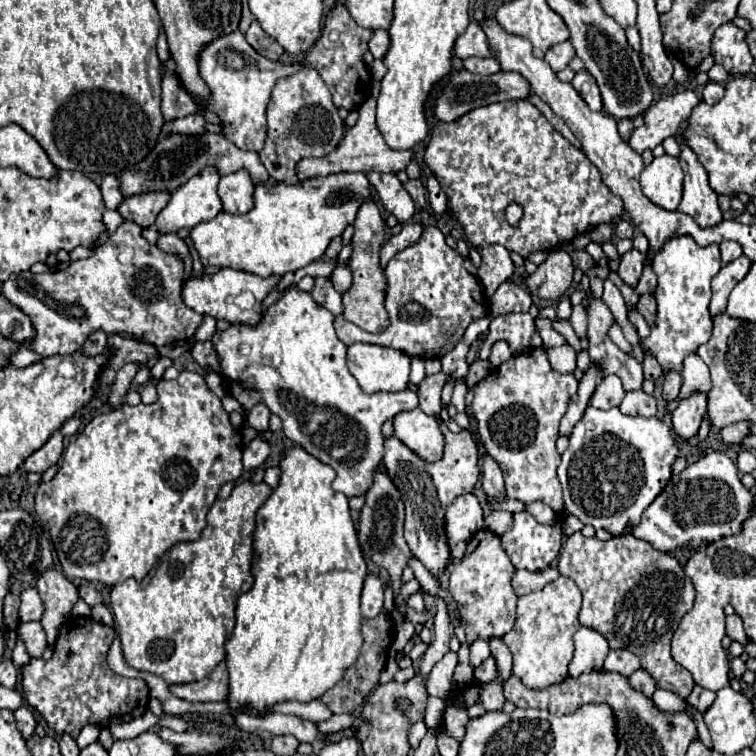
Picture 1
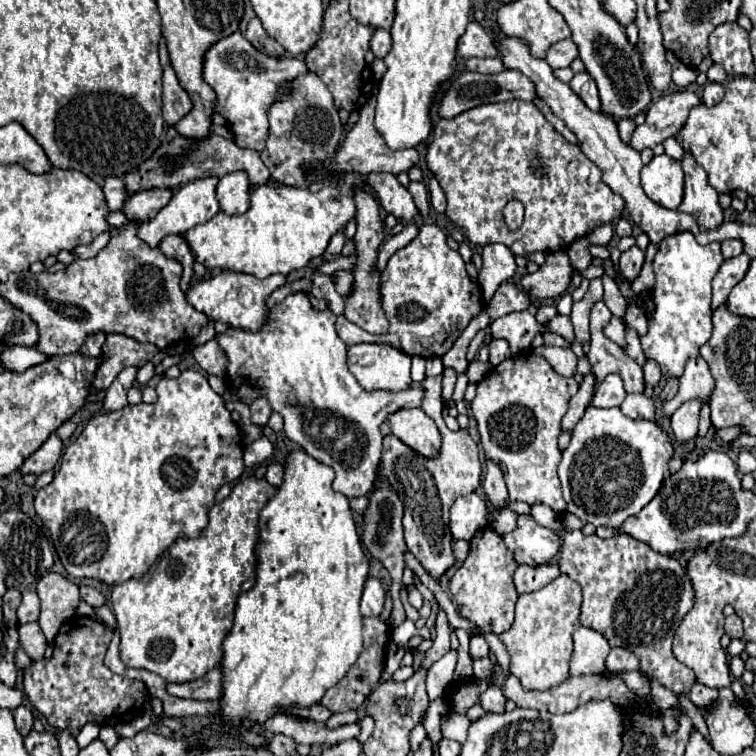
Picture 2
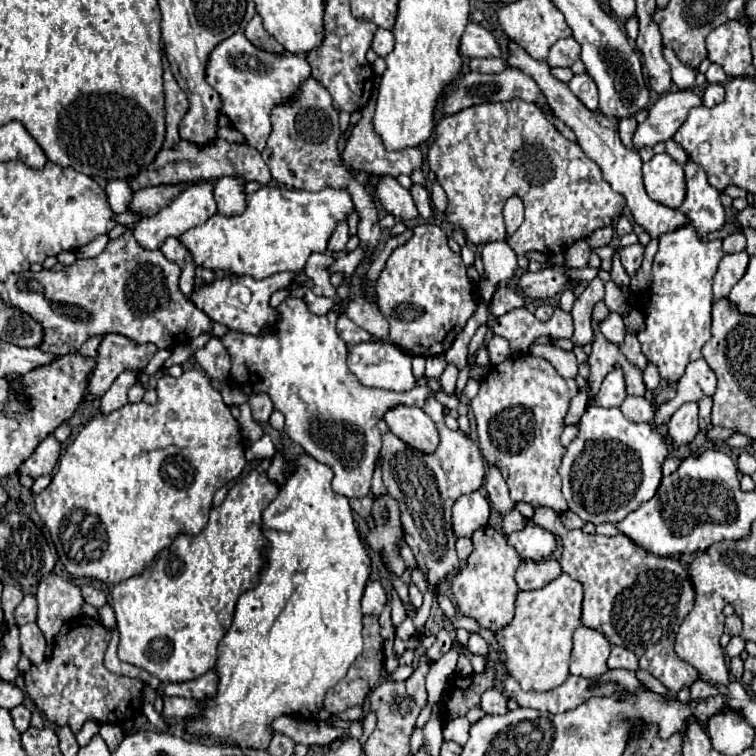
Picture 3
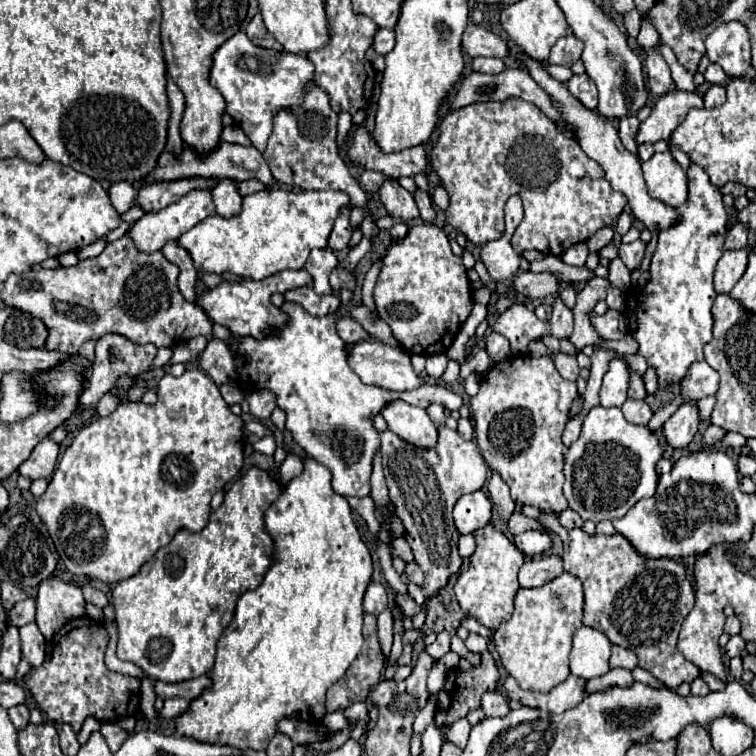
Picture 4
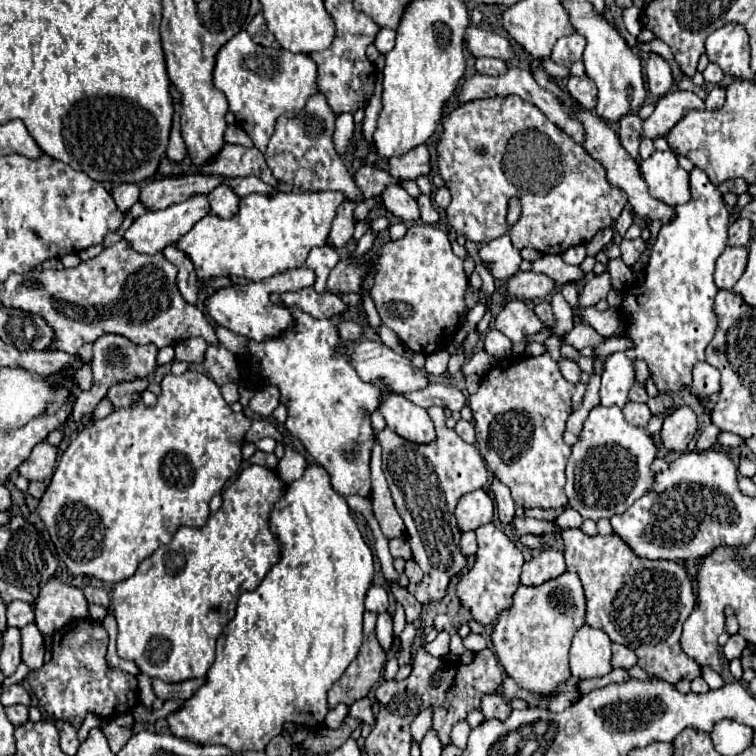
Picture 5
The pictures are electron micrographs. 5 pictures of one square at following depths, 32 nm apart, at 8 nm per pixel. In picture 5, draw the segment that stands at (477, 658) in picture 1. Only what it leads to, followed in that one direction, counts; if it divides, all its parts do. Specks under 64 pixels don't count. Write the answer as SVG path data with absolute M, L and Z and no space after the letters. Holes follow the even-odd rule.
M470 632L462 642L464 642L464 648L474 650L474 652L480 652L480 650L484 650L488 646L486 638L482 634L474 634L474 632Z

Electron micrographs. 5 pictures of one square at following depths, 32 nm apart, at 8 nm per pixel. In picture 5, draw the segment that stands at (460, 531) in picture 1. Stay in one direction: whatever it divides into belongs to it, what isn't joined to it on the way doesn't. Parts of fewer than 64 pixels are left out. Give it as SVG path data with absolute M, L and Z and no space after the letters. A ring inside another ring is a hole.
M482 488L462 496L456 508L456 520L462 532L486 526L488 522L492 522L492 518L494 518L494 498Z

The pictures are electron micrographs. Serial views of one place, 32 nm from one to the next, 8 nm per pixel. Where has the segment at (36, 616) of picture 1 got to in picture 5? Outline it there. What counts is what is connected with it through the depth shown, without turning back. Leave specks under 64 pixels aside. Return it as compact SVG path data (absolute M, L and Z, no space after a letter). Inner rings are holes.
M14 600L8 604L8 626L24 628L30 622L34 622L34 610L28 602Z

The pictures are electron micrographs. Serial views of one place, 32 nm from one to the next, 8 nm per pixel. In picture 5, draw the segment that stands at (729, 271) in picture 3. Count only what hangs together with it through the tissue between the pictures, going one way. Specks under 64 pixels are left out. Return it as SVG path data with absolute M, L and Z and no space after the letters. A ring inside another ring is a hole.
M726 246L724 252L716 260L716 286L718 288L732 288L736 280L744 274L744 264L748 260L746 246Z

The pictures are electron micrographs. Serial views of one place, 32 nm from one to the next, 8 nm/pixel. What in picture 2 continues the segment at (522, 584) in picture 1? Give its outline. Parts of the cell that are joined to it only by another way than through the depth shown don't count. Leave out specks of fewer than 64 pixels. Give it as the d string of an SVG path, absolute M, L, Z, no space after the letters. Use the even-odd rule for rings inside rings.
M546 562L540 566L522 564L522 566L518 566L518 570L514 574L514 584L516 584L516 590L520 594L524 594L524 592L544 588L548 582L552 582L558 576L560 576L560 568L554 562Z

